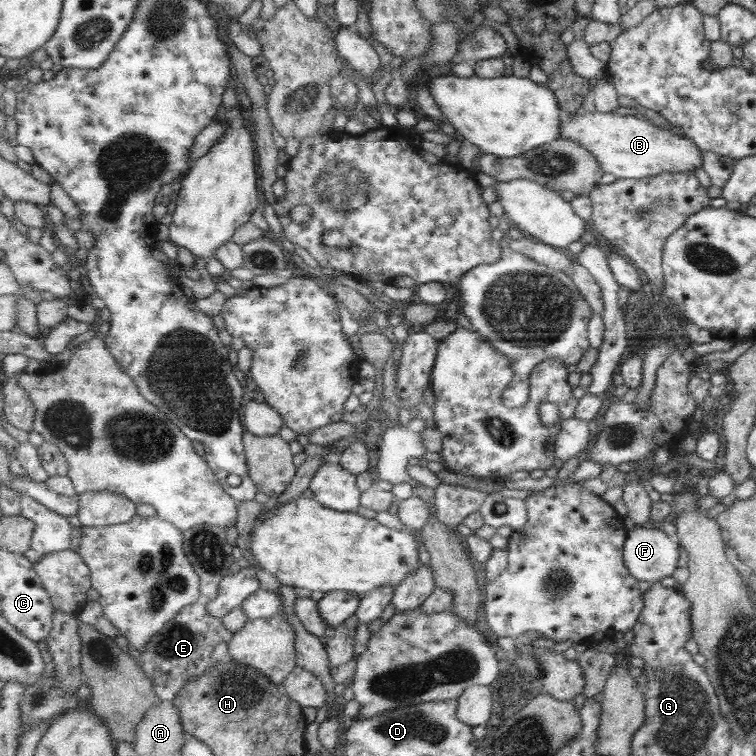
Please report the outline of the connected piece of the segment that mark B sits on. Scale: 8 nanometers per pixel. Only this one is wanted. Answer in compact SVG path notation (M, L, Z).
M584 109L578 113L564 114L560 138L578 142L591 151L602 169L617 179L647 178L665 171L693 172L703 162L701 152L689 139L629 114L616 115L597 110L587 112Z

